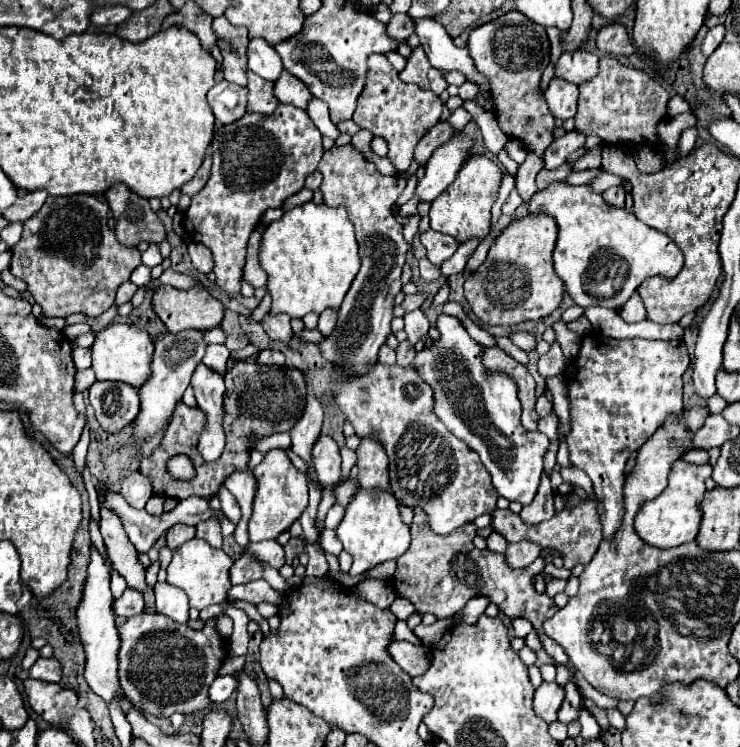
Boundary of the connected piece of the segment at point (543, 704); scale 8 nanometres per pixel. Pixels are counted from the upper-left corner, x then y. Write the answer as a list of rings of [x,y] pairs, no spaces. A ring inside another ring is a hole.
[[[542,681],[542,685],[534,691],[532,709],[546,723],[552,723],[558,719],[558,709],[562,701],[564,701],[564,689],[556,681],[550,681],[550,683]]]

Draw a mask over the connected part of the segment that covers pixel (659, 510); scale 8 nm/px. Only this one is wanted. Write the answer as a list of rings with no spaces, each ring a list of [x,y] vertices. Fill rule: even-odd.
[[[676,459],[672,463],[672,469],[668,473],[668,485],[666,489],[652,501],[644,501],[636,513],[634,527],[640,539],[650,543],[658,549],[672,549],[682,543],[694,541],[694,535],[698,533],[698,525],[702,519],[700,503],[704,499],[704,481],[712,475],[710,465],[692,465],[684,459]]]

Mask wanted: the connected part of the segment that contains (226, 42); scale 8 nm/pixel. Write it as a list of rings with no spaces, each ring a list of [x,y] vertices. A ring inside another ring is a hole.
[[[218,17],[212,23],[218,35],[218,47],[224,57],[224,79],[234,85],[246,85],[246,43],[248,31],[234,27],[226,17]]]

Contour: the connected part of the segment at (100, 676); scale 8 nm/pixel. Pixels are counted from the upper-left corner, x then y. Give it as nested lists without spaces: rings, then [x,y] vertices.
[[[92,549],[92,561],[88,567],[88,577],[86,577],[86,585],[84,585],[84,597],[82,603],[76,611],[78,615],[78,631],[80,631],[80,639],[86,651],[86,671],[84,677],[88,681],[88,685],[92,687],[92,691],[96,695],[100,695],[106,703],[112,701],[112,697],[122,695],[122,689],[118,685],[118,647],[120,647],[120,637],[116,633],[114,627],[114,613],[110,611],[112,607],[112,591],[110,591],[110,569],[106,567],[104,559],[100,557],[98,551]]]

